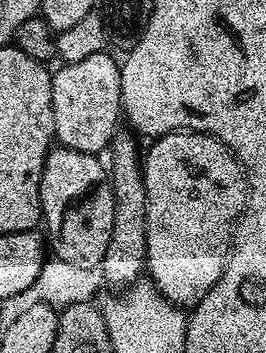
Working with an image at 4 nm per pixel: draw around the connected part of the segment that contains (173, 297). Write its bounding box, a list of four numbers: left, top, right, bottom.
[142,130,248,310]

